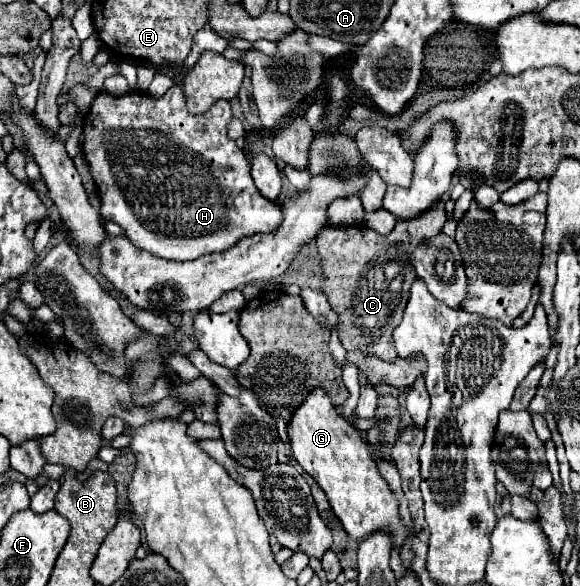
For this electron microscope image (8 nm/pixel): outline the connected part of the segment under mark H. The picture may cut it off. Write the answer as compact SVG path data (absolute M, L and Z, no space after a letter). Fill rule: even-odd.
M172 86L160 98L152 98L146 92L128 92L124 96L112 96L108 92L98 92L94 102L92 102L92 106L90 106L90 110L88 110L88 114L84 116L84 146L82 146L82 150L84 150L84 158L88 160L92 178L96 182L96 186L98 186L98 196L100 196L100 202L102 202L100 216L104 220L120 224L124 228L128 240L136 248L142 248L142 250L146 250L146 252L150 252L154 256L168 258L168 260L194 260L194 258L204 256L204 254L228 250L230 246L234 246L244 236L252 236L252 234L258 234L258 232L274 232L282 222L282 210L280 210L280 206L276 206L276 202L266 200L258 192L258 188L254 188L254 180L250 176L250 160L248 160L248 156L226 134L226 124L230 122L230 118L232 118L230 102L226 102L226 100L218 100L206 114L192 116L188 112L188 108L186 108L184 90L180 86Z

